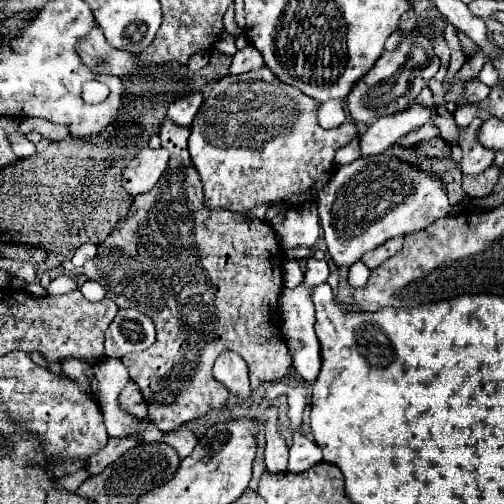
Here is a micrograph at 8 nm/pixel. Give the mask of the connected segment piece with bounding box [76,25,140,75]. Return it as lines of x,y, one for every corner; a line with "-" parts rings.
94,25
92,31
78,43
76,53
92,73
128,75
140,67
136,55
128,55
128,51
116,51
108,45
98,25

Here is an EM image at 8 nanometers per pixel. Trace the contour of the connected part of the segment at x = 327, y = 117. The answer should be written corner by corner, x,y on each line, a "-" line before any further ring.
334,99
334,101
320,103
318,121
320,121
320,125
322,125
324,129
336,129
336,127
340,127
340,125
346,121
342,101
340,101
340,99

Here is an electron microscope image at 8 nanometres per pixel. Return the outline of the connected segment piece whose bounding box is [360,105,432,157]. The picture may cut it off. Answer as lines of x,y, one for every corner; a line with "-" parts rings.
412,105
410,109
380,117
376,123
368,127
364,135
360,135
360,157
366,155
380,155
384,153
390,145
396,143
398,137
406,135
412,129
418,129
426,121
430,121
430,111
428,107
422,105

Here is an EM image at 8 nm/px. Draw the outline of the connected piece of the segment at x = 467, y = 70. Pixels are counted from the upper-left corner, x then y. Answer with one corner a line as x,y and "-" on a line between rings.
479,52
478,58
472,58
470,57
461,67
461,69
458,72
458,75
460,79
464,81
468,81
473,78
477,78
483,65
488,62
484,58
484,53

